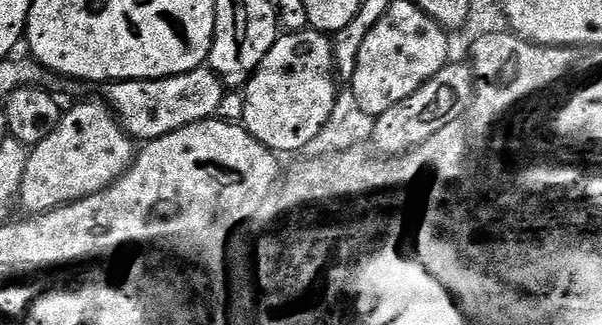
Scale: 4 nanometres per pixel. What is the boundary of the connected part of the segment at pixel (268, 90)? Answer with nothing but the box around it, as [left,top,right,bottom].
[243,27,339,155]

